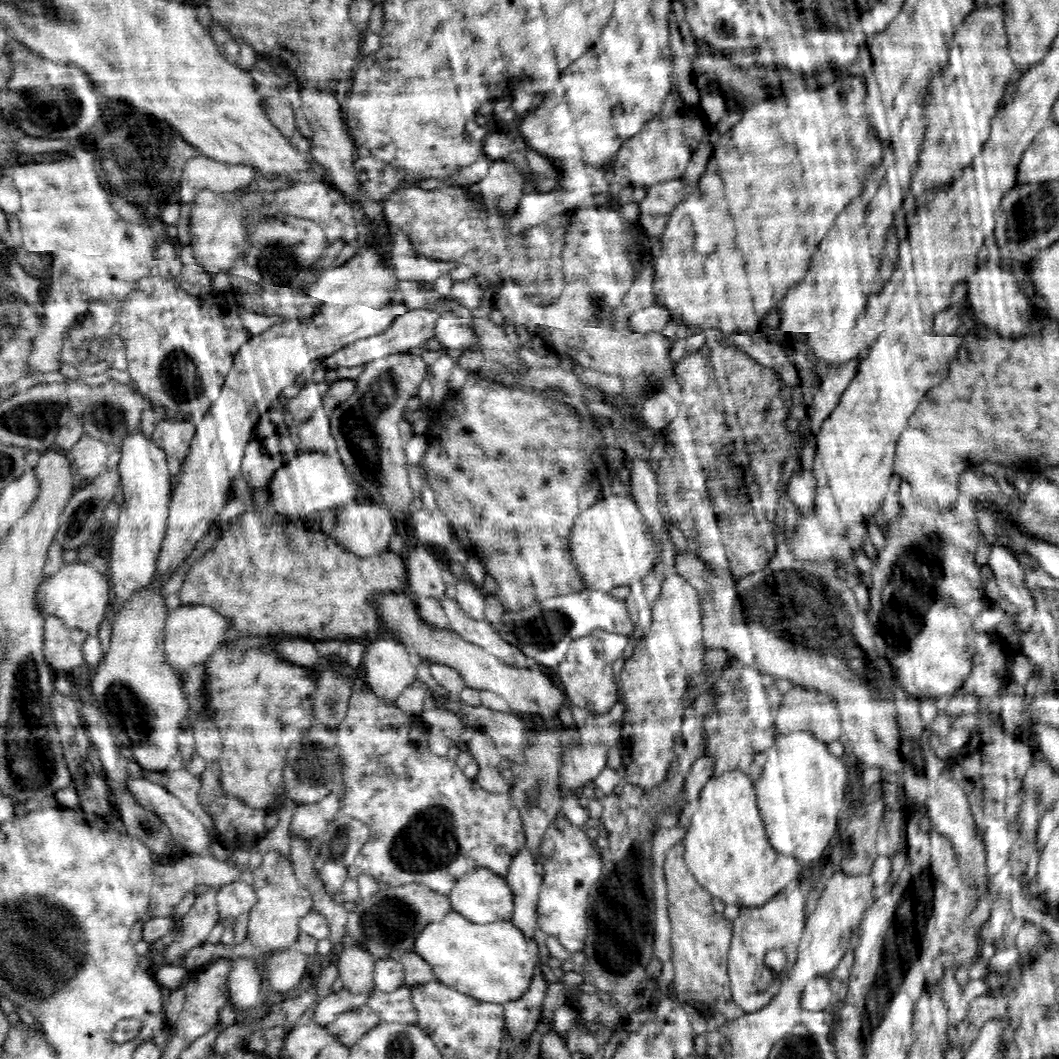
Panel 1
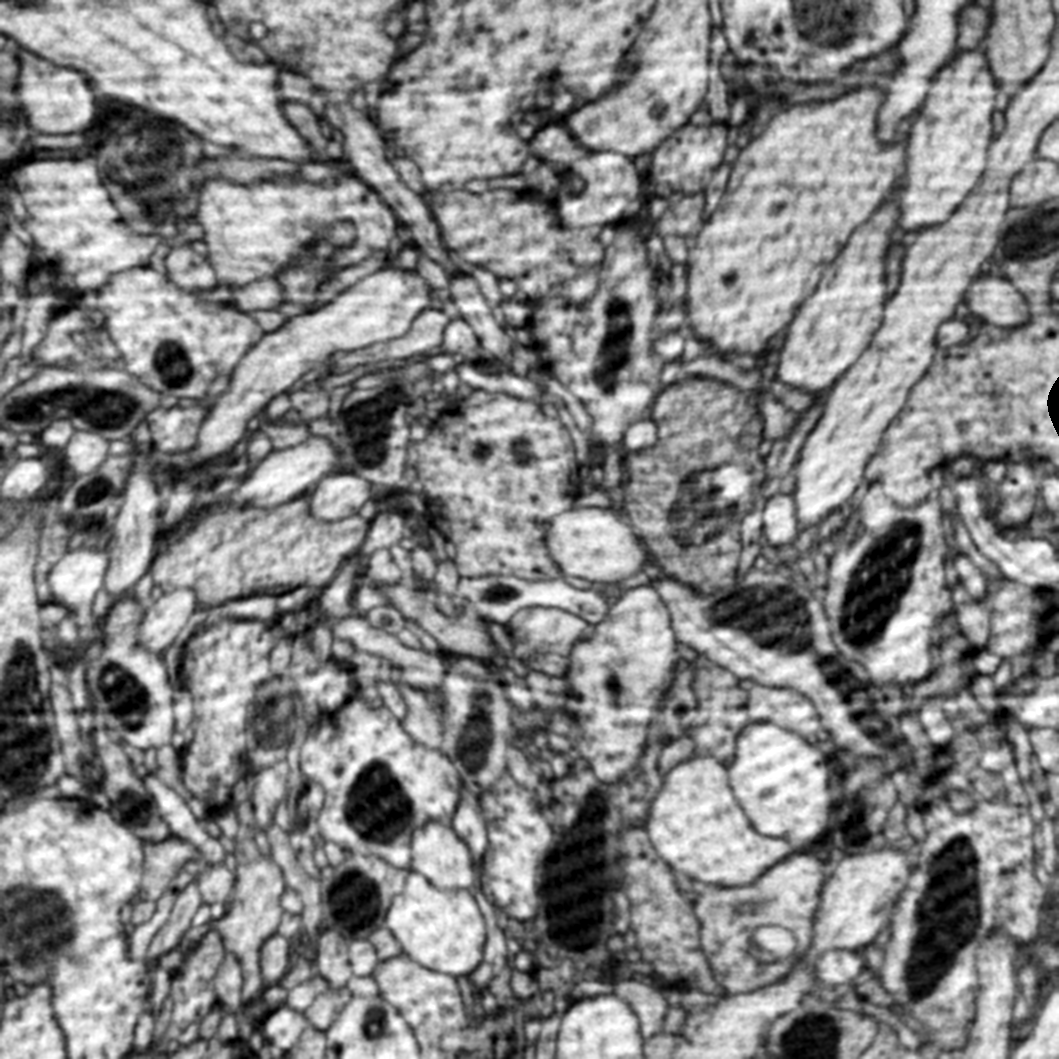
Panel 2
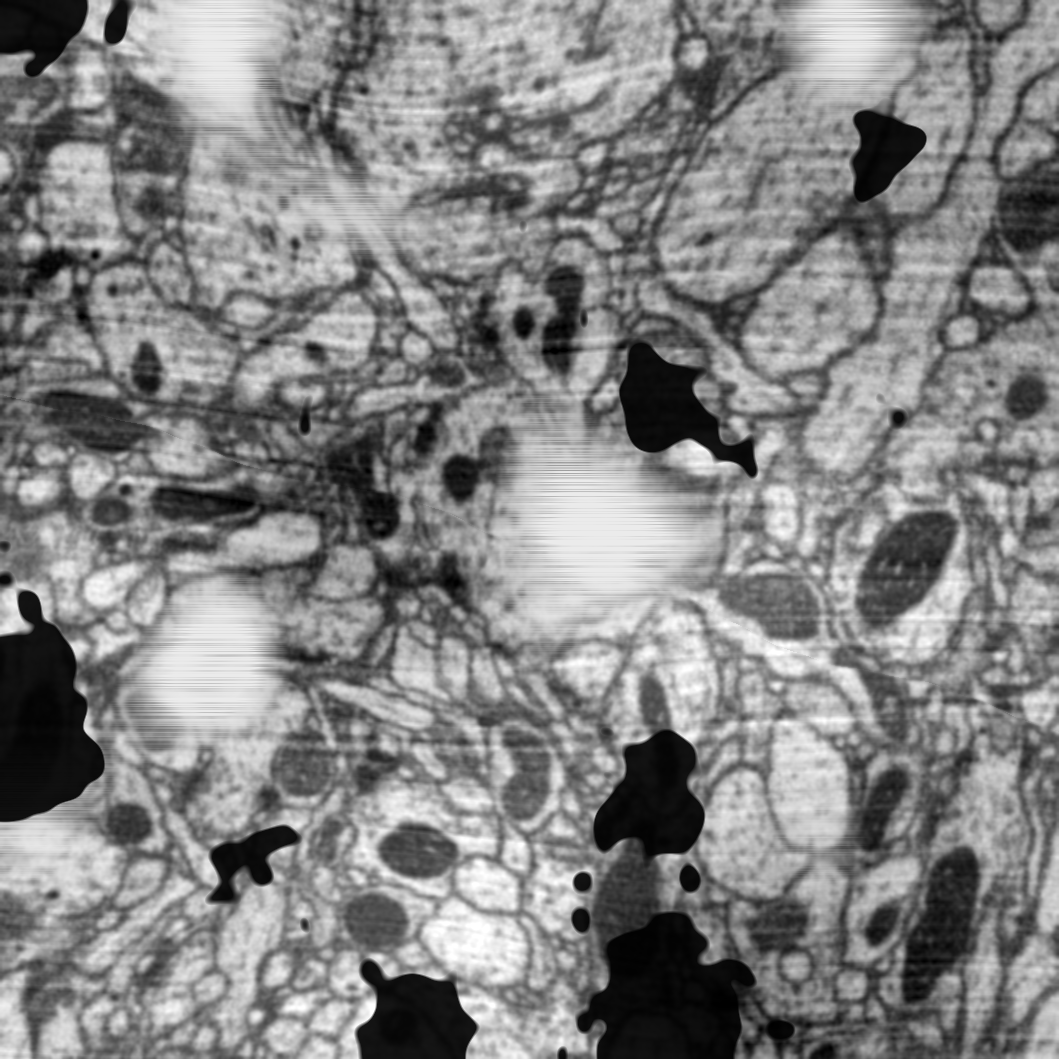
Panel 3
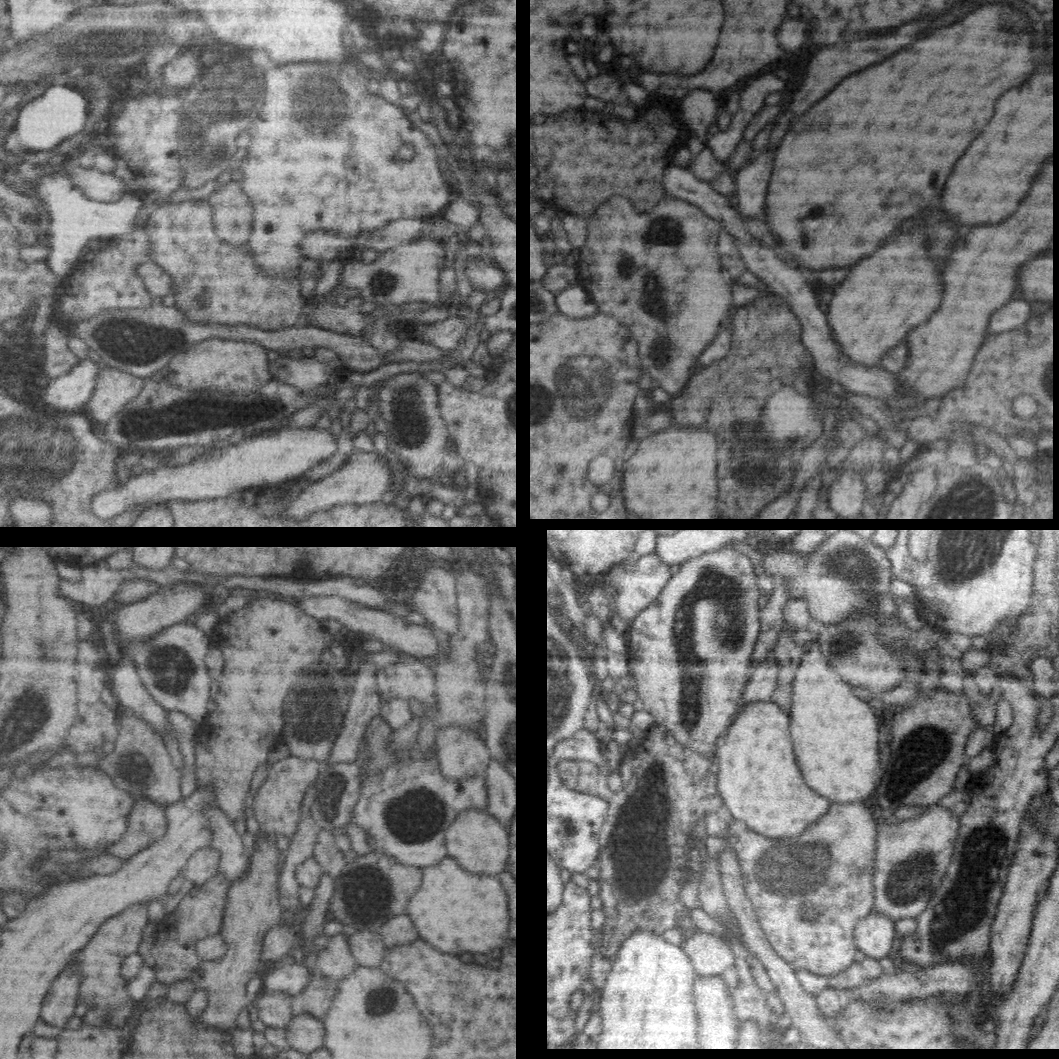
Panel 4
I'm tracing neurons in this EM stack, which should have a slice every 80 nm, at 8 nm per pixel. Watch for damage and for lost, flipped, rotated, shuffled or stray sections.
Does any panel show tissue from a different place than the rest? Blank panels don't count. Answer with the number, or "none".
none

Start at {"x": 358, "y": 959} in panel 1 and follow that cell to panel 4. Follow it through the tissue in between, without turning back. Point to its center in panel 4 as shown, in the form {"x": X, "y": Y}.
{"x": 337, "y": 962}

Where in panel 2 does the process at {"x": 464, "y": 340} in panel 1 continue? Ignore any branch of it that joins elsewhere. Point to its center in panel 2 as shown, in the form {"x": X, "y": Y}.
{"x": 459, "y": 339}

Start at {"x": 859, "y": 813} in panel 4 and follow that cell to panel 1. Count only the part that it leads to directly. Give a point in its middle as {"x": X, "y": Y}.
{"x": 781, "y": 922}

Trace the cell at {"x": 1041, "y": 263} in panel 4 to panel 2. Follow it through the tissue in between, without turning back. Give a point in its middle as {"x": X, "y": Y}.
{"x": 995, "y": 301}

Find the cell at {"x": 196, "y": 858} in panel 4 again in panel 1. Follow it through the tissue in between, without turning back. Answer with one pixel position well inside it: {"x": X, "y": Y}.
{"x": 234, "y": 898}

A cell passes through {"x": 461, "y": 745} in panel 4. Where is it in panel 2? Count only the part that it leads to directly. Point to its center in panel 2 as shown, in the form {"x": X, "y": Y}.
{"x": 423, "y": 724}

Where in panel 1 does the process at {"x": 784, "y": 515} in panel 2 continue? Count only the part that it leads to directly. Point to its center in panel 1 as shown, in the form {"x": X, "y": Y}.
{"x": 802, "y": 491}

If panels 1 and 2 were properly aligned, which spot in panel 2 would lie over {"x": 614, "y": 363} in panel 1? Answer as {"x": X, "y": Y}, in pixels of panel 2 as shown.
{"x": 600, "y": 390}

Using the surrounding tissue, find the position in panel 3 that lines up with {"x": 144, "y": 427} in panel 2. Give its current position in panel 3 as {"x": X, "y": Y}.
{"x": 143, "y": 448}

